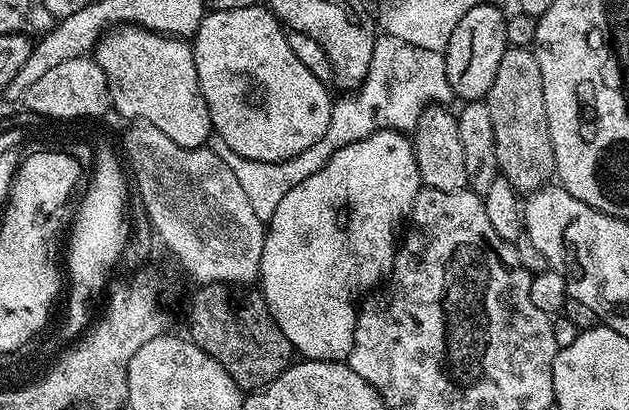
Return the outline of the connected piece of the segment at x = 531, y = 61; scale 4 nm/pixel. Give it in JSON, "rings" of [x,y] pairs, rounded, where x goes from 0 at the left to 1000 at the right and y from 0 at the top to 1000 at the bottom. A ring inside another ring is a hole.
{"rings":[[[808,110],[797,151],[790,159],[790,188],[784,188],[784,207],[774,229],[771,259],[774,259],[774,290],[781,298],[781,339],[787,346],[787,398],[793,405],[792,424],[806,437],[819,468],[831,480],[871,454],[882,427],[882,376],[873,324],[873,295],[866,276],[860,159],[854,159],[854,139],[843,112]]]}

